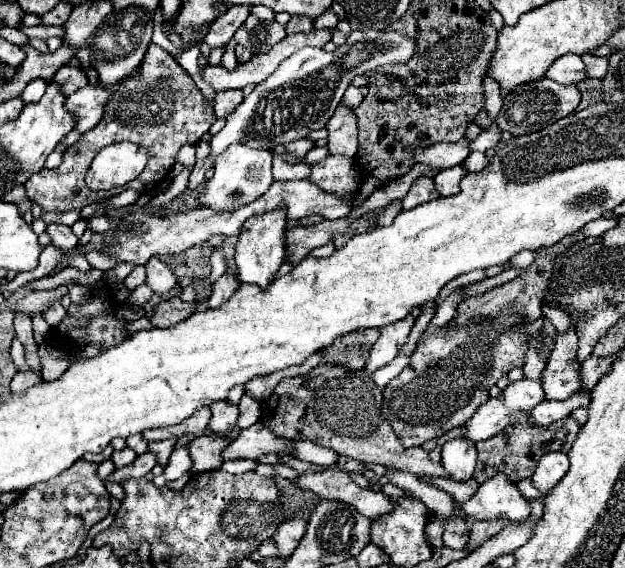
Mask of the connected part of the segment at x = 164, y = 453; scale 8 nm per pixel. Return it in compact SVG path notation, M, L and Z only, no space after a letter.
M170 437L170 439L164 439L164 441L150 441L148 443L148 451L156 455L156 461L166 467L168 465L168 459L170 459L170 453L174 451L174 445L178 443L178 439Z

